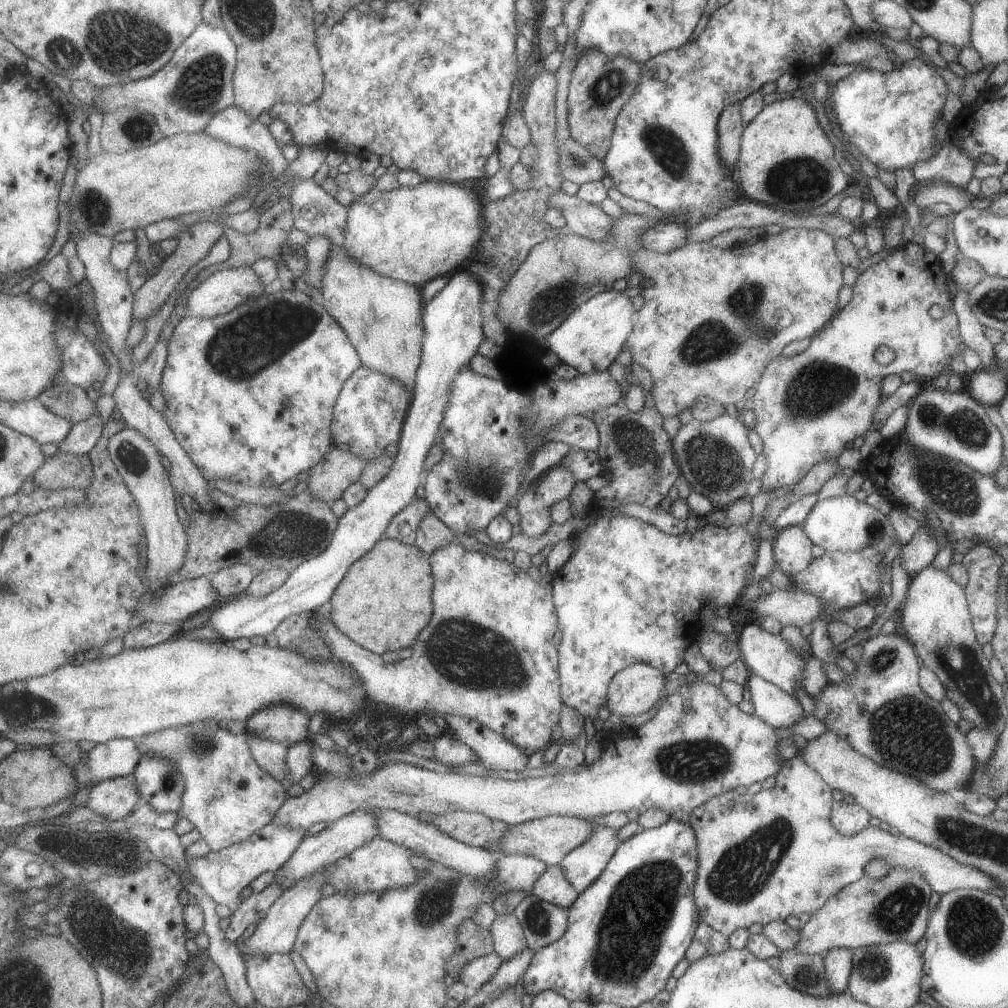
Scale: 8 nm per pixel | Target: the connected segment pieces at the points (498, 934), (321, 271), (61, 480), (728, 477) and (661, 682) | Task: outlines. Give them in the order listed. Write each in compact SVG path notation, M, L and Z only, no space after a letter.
M516 914L499 915L492 931L496 942L496 953L500 954L505 961L512 960L514 956L529 948L526 930Z
M312 236L311 241L306 244L306 252L308 252L306 256L310 260L306 281L318 290L324 290L326 266L328 266L334 246L334 241L330 240L328 236Z
M60 451L56 456L48 457L33 478L46 490L90 488L95 480L94 460L90 453L76 456Z
M724 413L710 422L698 422L694 417L681 426L673 438L673 450L681 474L693 490L709 498L716 509L725 509L748 496L745 487L755 479L752 470L758 457L748 440L749 431L741 418Z
M636 663L622 669L609 684L611 714L639 715L652 709L663 698L666 673L648 663Z

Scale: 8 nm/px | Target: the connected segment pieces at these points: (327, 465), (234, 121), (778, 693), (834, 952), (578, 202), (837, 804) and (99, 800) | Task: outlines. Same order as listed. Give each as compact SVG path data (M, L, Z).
M342 447L335 448L332 452L326 454L326 458L318 466L311 470L307 497L318 501L326 500L326 502L332 505L336 500L340 500L344 496L344 492L352 484L362 480L368 464L370 464L370 460L362 458L360 454L356 454L352 450L346 450Z
M231 106L228 110L216 114L205 132L232 146L256 150L266 162L270 162L279 179L288 172L291 160L286 158L271 126L267 126L259 119L254 120L252 114L248 114L244 108Z
M750 674L747 687L752 695L754 714L775 729L790 728L805 717L797 698L786 694L784 690L758 674Z
M834 948L823 954L826 968L826 980L834 994L847 990L854 952L848 948Z
M560 190L550 198L550 207L564 212L569 230L594 242L602 242L614 228L614 220L600 205L586 202L579 194L570 195Z
M846 799L833 801L831 808L832 826L836 826L844 836L852 836L869 826L871 816L862 805Z
M134 774L98 783L90 792L88 807L110 821L129 820L144 802Z

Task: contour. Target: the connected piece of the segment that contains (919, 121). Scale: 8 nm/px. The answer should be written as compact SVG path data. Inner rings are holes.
M917 57L913 60L899 61L887 73L876 69L858 69L831 85L832 108L834 108L834 115L845 138L848 138L850 143L854 144L864 154L864 157L868 158L880 170L895 173L900 168L912 169L916 162L931 159L937 153L934 148L934 144L936 144L934 126L940 118L950 90L944 82L944 78L932 67Z

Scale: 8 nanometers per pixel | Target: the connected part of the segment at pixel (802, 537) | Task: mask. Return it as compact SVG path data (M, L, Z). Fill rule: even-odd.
M788 526L779 531L772 544L776 566L789 577L810 566L813 542L803 527Z

